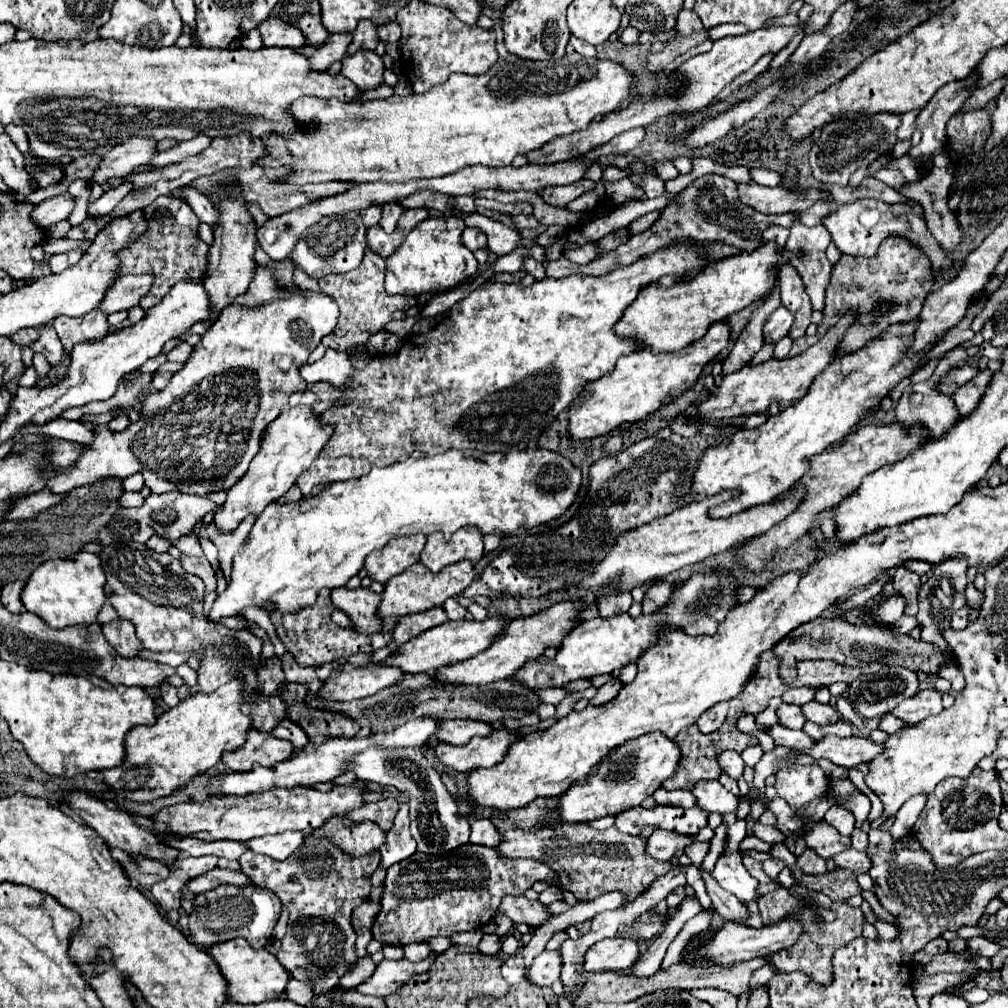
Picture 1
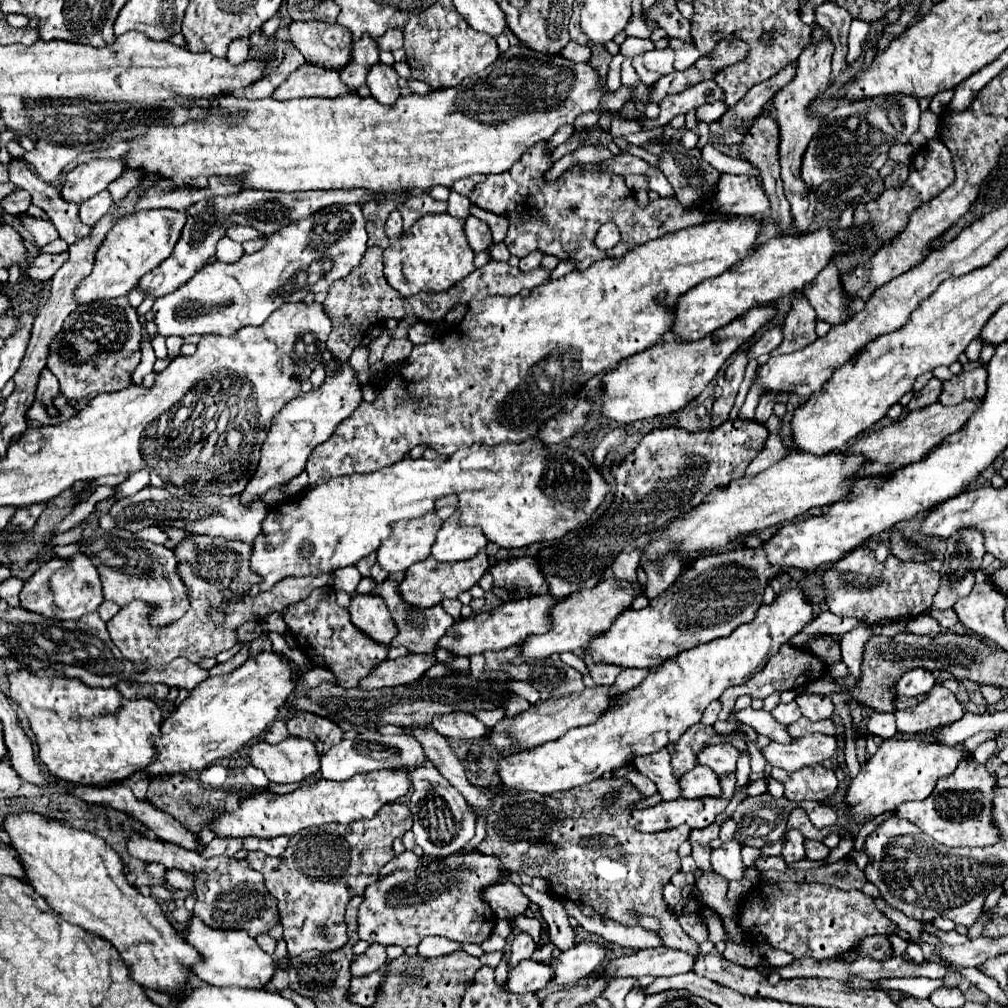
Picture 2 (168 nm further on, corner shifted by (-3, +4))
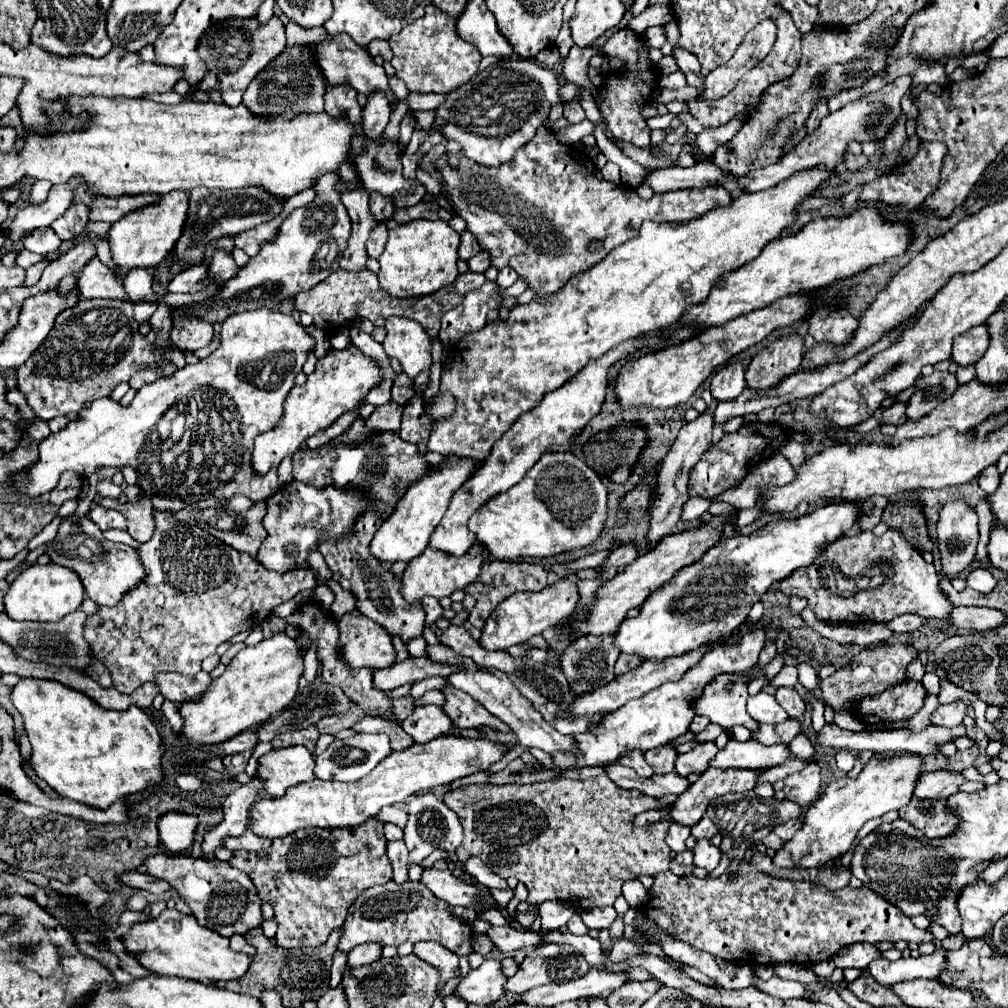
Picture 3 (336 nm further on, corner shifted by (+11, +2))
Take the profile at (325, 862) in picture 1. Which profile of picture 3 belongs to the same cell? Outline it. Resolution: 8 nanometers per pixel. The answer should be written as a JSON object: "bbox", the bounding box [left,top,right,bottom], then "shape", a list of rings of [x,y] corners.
{"bbox":[230,819,392,949],"shape":[[[370,819],[360,827],[344,827],[340,831],[298,831],[286,835],[284,839],[274,839],[266,851],[258,853],[234,851],[230,865],[248,873],[258,889],[260,899],[270,901],[270,905],[274,907],[274,915],[278,921],[276,945],[284,949],[324,945],[334,927],[342,927],[348,907],[364,889],[388,883],[392,879],[392,865],[386,857],[386,837],[382,831],[382,823],[376,819]]]}

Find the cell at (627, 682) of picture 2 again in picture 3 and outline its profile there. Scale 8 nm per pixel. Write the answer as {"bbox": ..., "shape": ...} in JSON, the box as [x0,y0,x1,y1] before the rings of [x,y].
{"bbox":[614,653,642,675],"shape":[[[620,653],[618,661],[616,661],[616,667],[614,667],[614,673],[616,673],[616,675],[624,675],[624,673],[636,669],[640,663],[642,663],[642,661],[636,659],[636,655],[624,655],[624,653]]]}

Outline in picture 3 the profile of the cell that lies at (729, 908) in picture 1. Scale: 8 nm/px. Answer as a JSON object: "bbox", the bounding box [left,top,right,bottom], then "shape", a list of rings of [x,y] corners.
{"bbox":[666,823,690,853],"shape":[[[672,823],[670,829],[668,829],[668,835],[666,835],[666,843],[672,851],[680,853],[686,849],[684,841],[690,837],[690,827],[684,827],[684,825],[678,825],[678,823]]]}

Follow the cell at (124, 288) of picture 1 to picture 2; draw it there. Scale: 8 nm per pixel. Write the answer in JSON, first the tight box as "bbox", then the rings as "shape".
{"bbox":[138,189,412,297],"shape":[[[244,189],[238,195],[230,197],[214,197],[214,199],[204,199],[194,203],[186,213],[188,221],[182,229],[182,235],[174,247],[174,253],[162,261],[154,271],[146,273],[138,281],[138,289],[150,297],[162,297],[166,293],[172,293],[178,289],[184,281],[188,281],[198,269],[206,265],[206,261],[216,253],[216,243],[224,237],[224,229],[230,223],[238,225],[250,225],[258,229],[264,235],[272,235],[274,231],[282,229],[284,225],[290,225],[292,221],[306,219],[308,215],[316,213],[318,209],[338,205],[338,203],[358,203],[364,205],[366,201],[394,201],[396,205],[402,205],[410,199],[412,195],[408,191],[386,191],[386,193],[374,193],[370,189],[318,189],[318,191],[306,191],[306,193],[270,193],[264,189]]]}

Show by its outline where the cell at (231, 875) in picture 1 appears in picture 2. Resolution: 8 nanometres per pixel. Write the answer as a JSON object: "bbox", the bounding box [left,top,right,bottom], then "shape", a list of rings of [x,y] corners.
{"bbox":[166,869,194,891],"shape":[[[170,869],[170,871],[166,871],[166,883],[176,887],[176,889],[194,891],[194,873],[180,871],[180,869]]]}

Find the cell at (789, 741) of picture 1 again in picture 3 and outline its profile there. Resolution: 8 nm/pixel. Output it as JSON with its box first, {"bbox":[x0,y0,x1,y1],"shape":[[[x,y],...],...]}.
{"bbox":[692,675,758,731],"shape":[[[718,675],[718,679],[704,687],[704,695],[692,703],[692,709],[696,715],[708,717],[722,729],[744,725],[750,731],[756,731],[758,723],[748,715],[746,699],[748,691],[744,675]]]}

